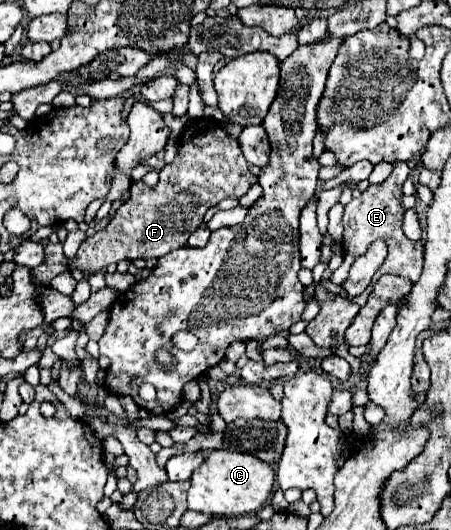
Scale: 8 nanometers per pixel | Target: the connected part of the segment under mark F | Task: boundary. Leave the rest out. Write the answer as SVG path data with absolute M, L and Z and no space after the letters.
M208 118L194 120L182 130L180 142L178 142L178 154L176 154L174 162L166 164L160 170L158 184L152 186L152 188L144 188L144 184L132 184L130 202L124 202L114 212L110 224L104 230L96 232L94 236L88 236L80 244L78 256L68 262L70 270L80 268L82 272L90 274L90 272L100 272L108 264L116 264L116 262L120 262L124 258L128 258L128 260L154 258L154 256L160 258L160 256L168 254L170 250L182 248L182 246L186 246L190 234L200 226L200 222L202 222L208 208L216 206L224 198L236 198L238 200L256 182L258 182L258 178L254 178L248 172L248 162L246 162L246 158L242 158L242 150L238 146L238 140L230 138L226 134L226 130L216 120L208 120Z

